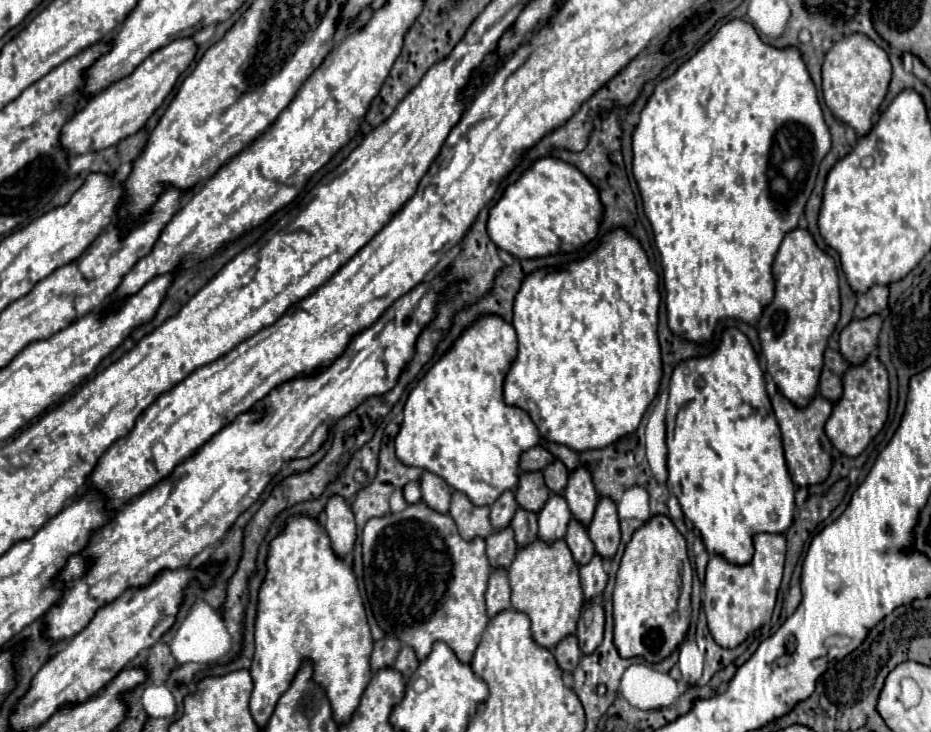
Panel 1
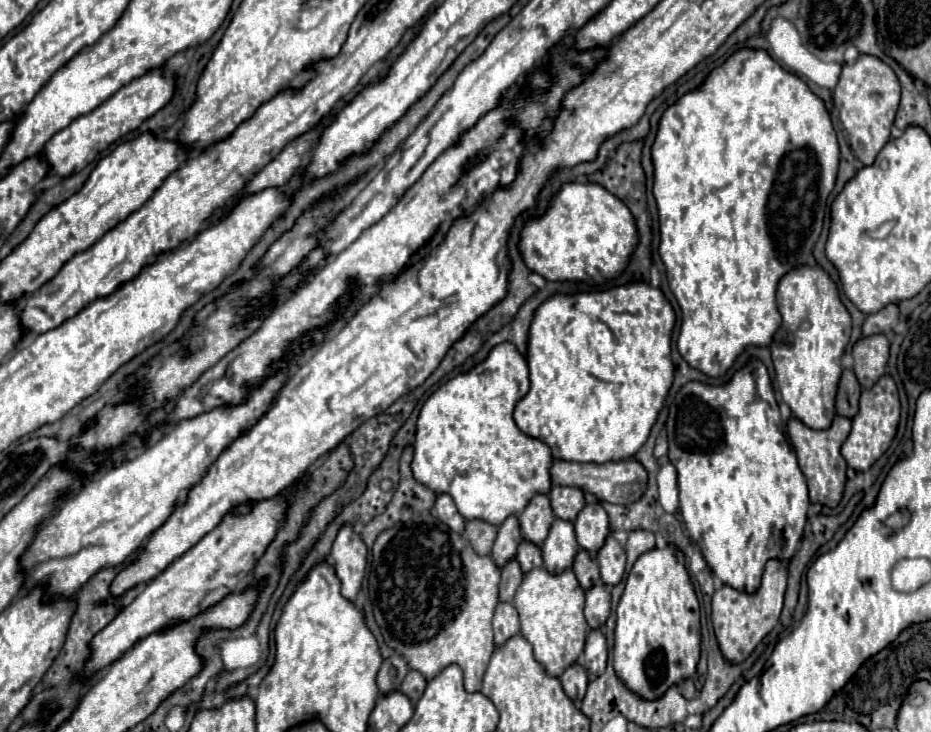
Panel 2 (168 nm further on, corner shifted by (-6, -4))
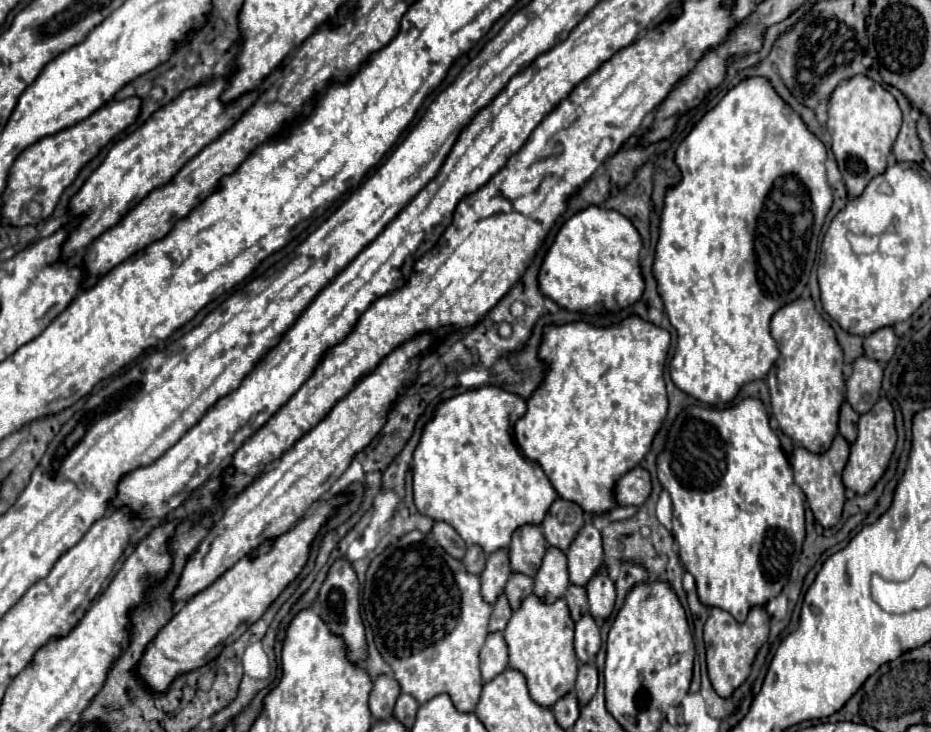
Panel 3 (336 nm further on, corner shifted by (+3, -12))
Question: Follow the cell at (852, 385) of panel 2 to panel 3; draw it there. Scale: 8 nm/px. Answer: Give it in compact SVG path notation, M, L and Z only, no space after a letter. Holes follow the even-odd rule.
M843 400L839 410L839 434L845 436L845 440L849 442L857 438L857 420L859 420L859 414L849 406L847 400Z

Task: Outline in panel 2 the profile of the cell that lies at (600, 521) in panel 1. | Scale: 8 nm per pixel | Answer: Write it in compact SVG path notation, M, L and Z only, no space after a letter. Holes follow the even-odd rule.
M608 536L604 548L598 552L596 562L600 568L602 582L606 586L616 586L622 580L624 566L626 566L626 552L612 536Z

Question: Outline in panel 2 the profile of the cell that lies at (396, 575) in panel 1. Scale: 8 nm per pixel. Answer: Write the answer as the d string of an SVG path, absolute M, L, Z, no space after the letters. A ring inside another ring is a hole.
M422 514L406 524L382 532L372 548L370 566L370 600L374 618L380 626L384 642L400 652L412 670L418 670L426 680L438 676L446 666L456 664L464 672L466 692L480 692L482 678L494 652L492 614L498 606L500 570L490 556L478 556L472 544L446 528L436 516Z

